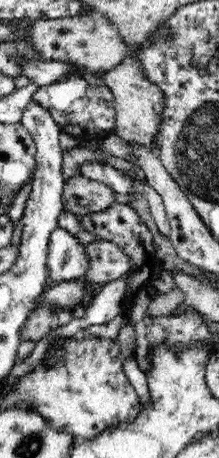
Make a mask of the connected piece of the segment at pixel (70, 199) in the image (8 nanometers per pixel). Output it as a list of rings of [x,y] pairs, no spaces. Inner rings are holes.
[[[84,175],[73,176],[65,182],[63,209],[72,211],[79,216],[90,213],[102,213],[116,203],[114,190],[98,180]]]

